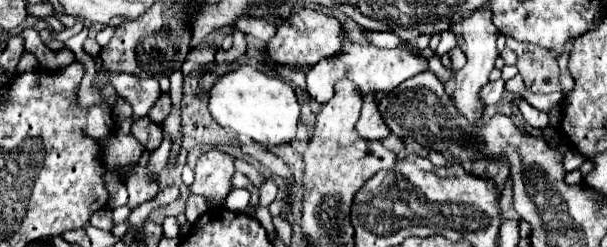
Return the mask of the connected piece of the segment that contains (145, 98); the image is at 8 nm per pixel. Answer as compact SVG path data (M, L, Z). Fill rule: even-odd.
M112 72L110 84L133 108L133 115L128 119L118 121L117 129L131 129L135 120L147 116L161 92L158 79L154 77L138 78L133 74Z

